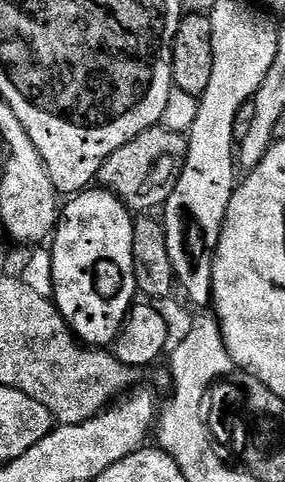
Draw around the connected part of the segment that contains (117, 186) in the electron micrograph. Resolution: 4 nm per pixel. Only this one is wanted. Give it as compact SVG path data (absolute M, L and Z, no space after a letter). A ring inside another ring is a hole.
M161 126L144 130L128 146L120 146L100 166L97 183L108 192L115 192L131 213L146 214L150 208L161 209L166 200L176 190L176 182L184 170L188 140L183 133L173 132Z

